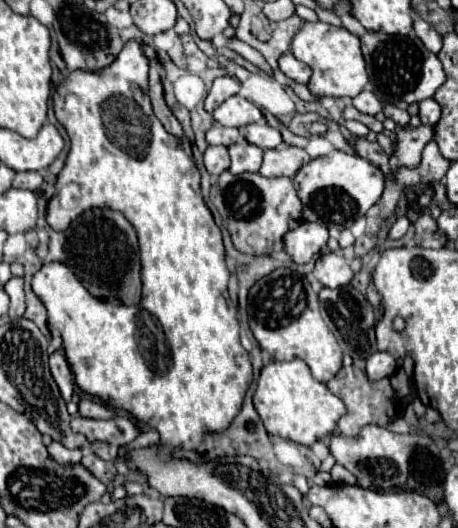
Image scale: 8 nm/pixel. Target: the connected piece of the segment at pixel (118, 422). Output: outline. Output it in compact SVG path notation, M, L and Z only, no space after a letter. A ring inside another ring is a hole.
M76 416L72 418L72 430L84 434L88 440L104 440L110 446L130 444L140 434L136 422L126 416L116 416L110 420L92 420Z

